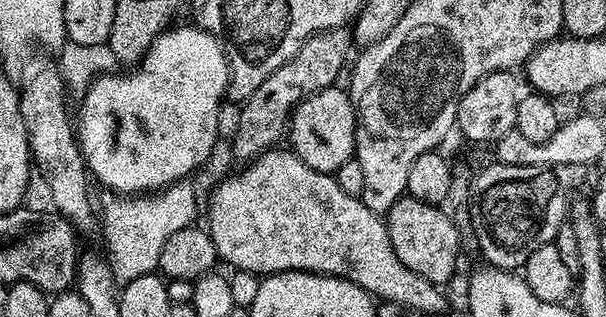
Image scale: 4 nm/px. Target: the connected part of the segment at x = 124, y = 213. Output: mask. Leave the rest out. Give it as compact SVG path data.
M184 179L175 181L162 191L156 191L150 195L115 195L109 197L103 209L101 207L101 237L105 239L106 254L111 270L115 276L116 285L122 287L128 285L133 279L141 279L141 275L155 273L159 269L162 248L168 243L169 237L196 224L195 216L200 216L201 201L195 194L194 180Z

